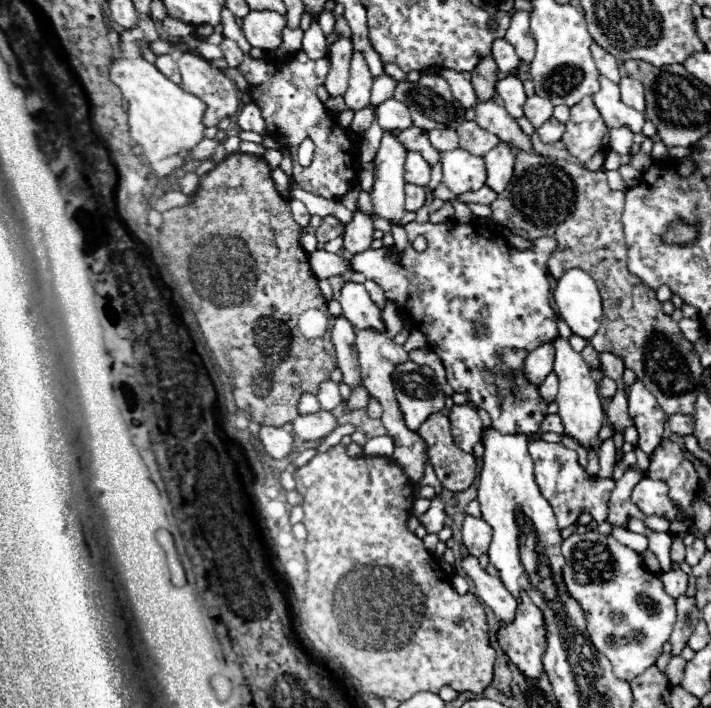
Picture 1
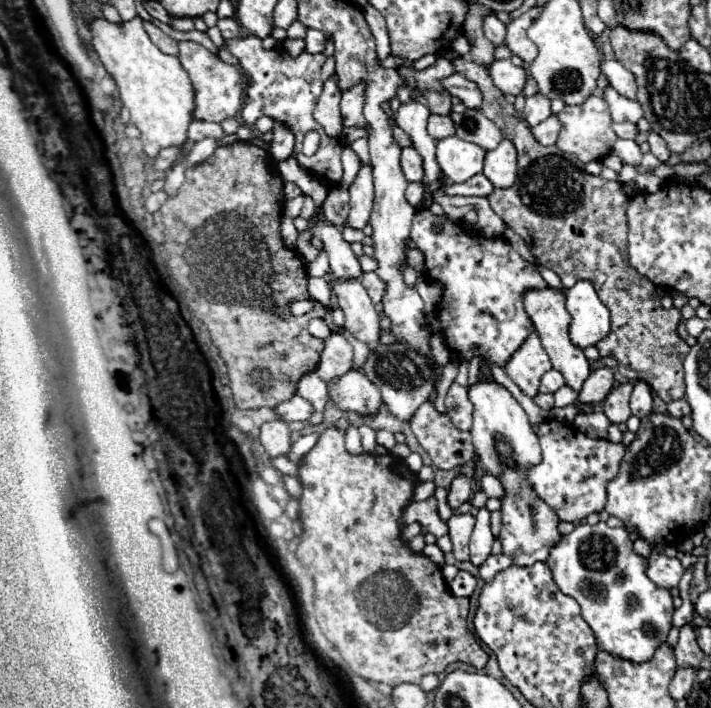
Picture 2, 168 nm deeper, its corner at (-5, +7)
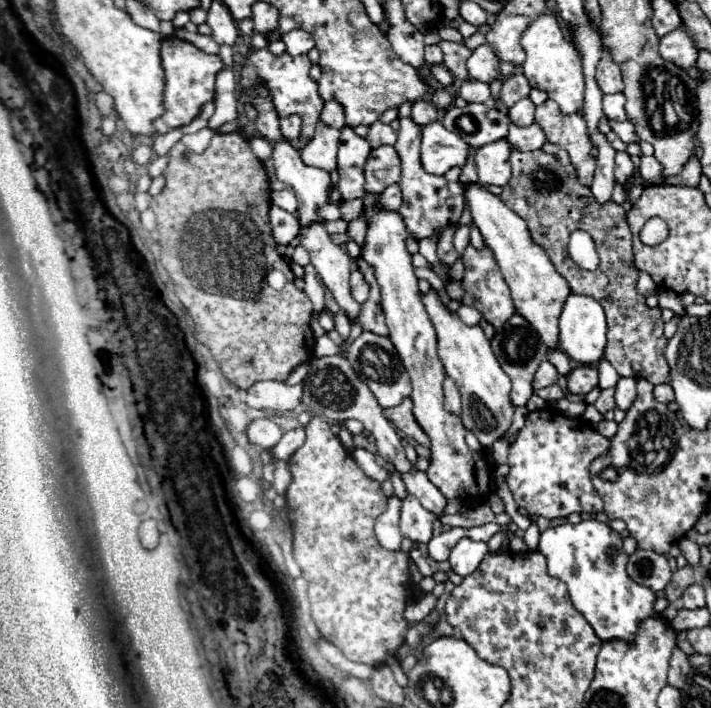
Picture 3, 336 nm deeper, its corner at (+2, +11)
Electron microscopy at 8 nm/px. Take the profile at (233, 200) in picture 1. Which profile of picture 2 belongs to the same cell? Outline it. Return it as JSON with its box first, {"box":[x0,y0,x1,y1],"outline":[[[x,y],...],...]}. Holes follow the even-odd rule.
{"box":[160,141,324,409],"outline":[[[236,141],[236,143],[230,143],[230,145],[224,145],[224,147],[216,149],[216,153],[210,159],[190,167],[186,171],[184,185],[178,189],[178,193],[172,199],[168,199],[160,207],[162,221],[164,221],[164,235],[166,235],[166,249],[168,249],[168,267],[172,271],[172,277],[176,279],[176,283],[182,287],[182,295],[184,295],[190,311],[208,327],[210,339],[218,347],[220,357],[224,359],[224,363],[228,367],[228,379],[230,379],[230,387],[232,387],[234,401],[236,401],[238,409],[262,409],[262,407],[276,409],[276,405],[280,405],[282,401],[288,401],[290,397],[294,397],[300,377],[304,377],[306,373],[310,373],[310,371],[314,371],[318,367],[322,351],[324,351],[324,341],[314,339],[308,333],[310,319],[314,319],[314,317],[322,319],[324,317],[324,305],[314,301],[314,309],[312,311],[308,311],[308,313],[304,313],[300,317],[290,313],[290,303],[292,301],[310,299],[310,293],[308,293],[308,271],[306,271],[306,263],[304,263],[300,251],[298,249],[290,249],[284,243],[282,235],[280,235],[280,223],[282,223],[282,213],[284,213],[284,189],[282,189],[284,181],[282,181],[282,177],[280,177],[280,173],[276,169],[278,169],[276,161],[272,159],[272,155],[264,147],[258,147],[254,143]]]}

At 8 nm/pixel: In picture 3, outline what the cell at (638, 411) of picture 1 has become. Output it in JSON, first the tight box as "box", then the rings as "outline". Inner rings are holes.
{"box":[615,377,637,411],"outline":[[[621,377],[617,387],[615,387],[615,403],[617,403],[617,407],[627,411],[631,407],[633,399],[635,399],[635,393],[637,393],[635,379],[633,377]]]}

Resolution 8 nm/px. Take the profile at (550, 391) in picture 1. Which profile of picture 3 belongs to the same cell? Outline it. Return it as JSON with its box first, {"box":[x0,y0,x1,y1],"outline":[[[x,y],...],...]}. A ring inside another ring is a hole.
{"box":[533,361,557,391],"outline":[[[543,361],[535,373],[535,379],[533,379],[533,389],[539,391],[543,387],[549,387],[557,381],[557,369],[549,363],[549,361]]]}

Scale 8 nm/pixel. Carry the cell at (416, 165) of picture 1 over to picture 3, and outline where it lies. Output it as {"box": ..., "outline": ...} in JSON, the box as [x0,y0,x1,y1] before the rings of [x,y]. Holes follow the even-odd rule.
{"box":[363,145,401,193],"outline":[[[389,145],[373,149],[367,157],[363,171],[365,171],[365,193],[383,193],[383,189],[397,183],[401,175],[399,157],[395,149]]]}

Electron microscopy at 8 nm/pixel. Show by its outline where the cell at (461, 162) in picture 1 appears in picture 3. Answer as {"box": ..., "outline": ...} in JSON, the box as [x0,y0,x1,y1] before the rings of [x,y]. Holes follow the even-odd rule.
{"box":[421,121,467,175],"outline":[[[439,121],[421,127],[421,165],[427,173],[445,175],[451,167],[463,167],[467,161],[467,143],[447,131]]]}

